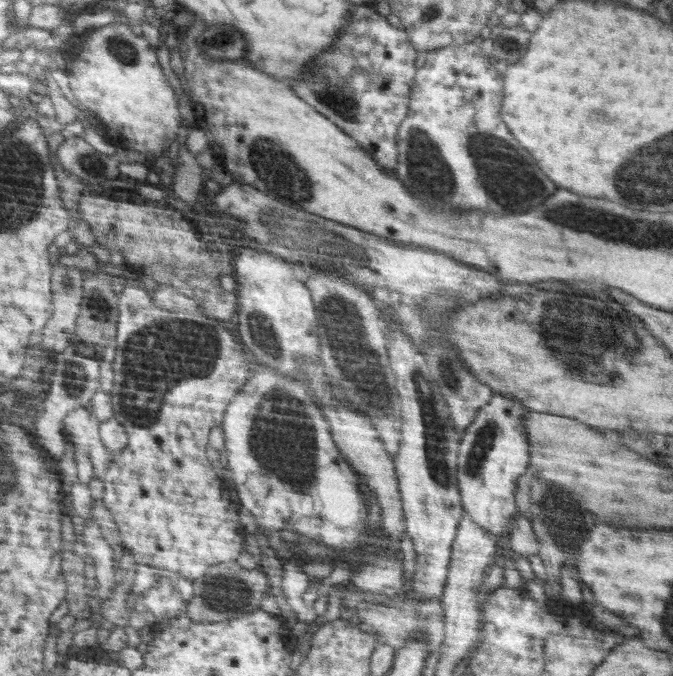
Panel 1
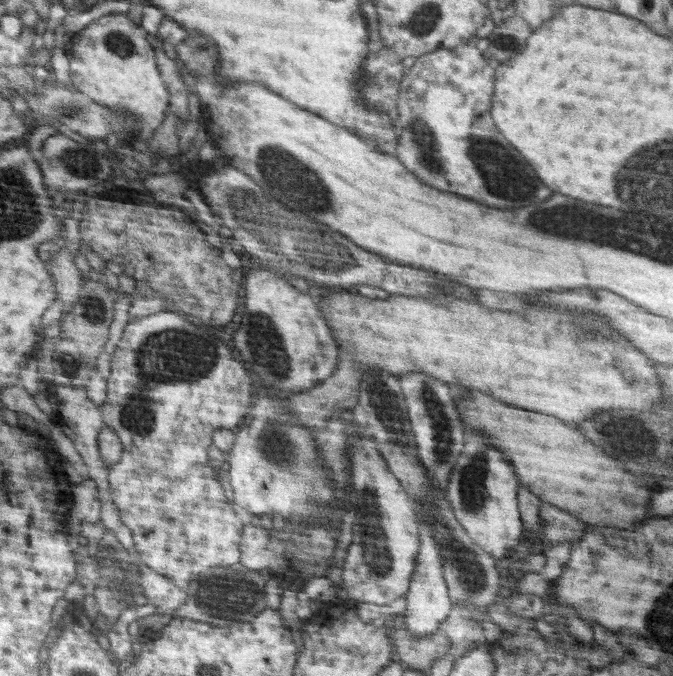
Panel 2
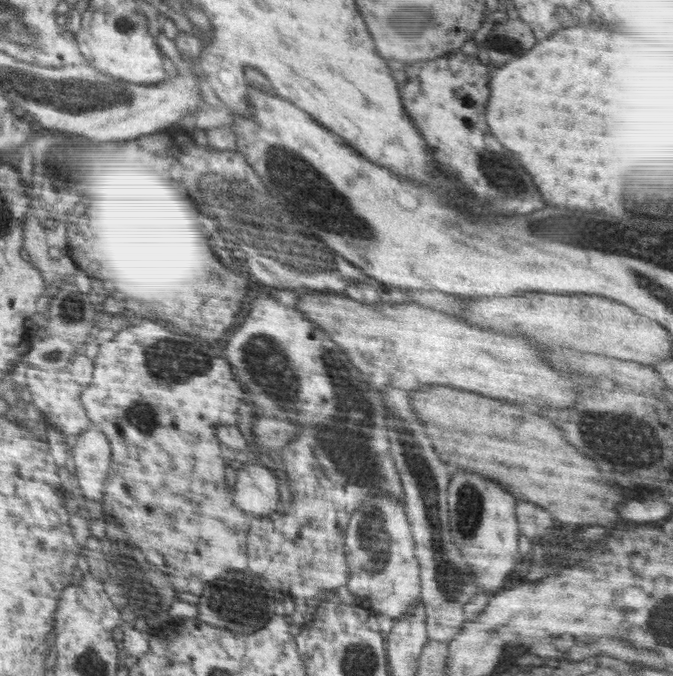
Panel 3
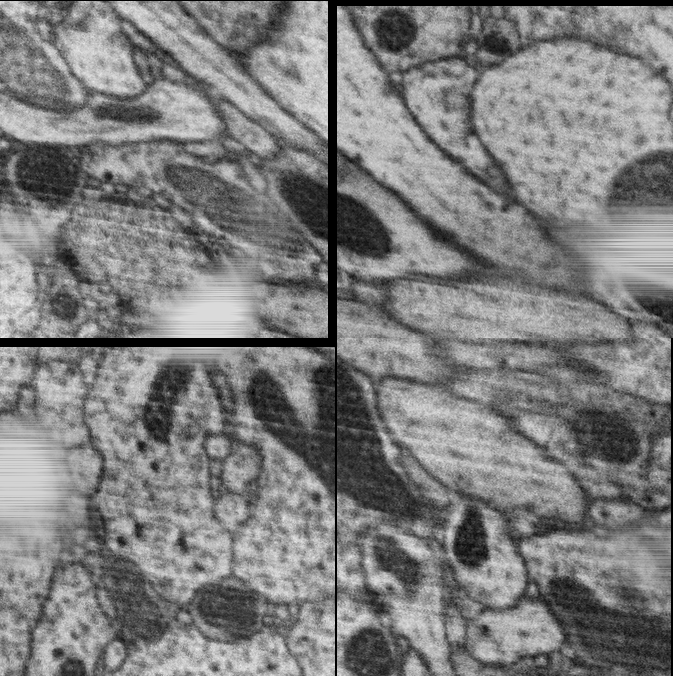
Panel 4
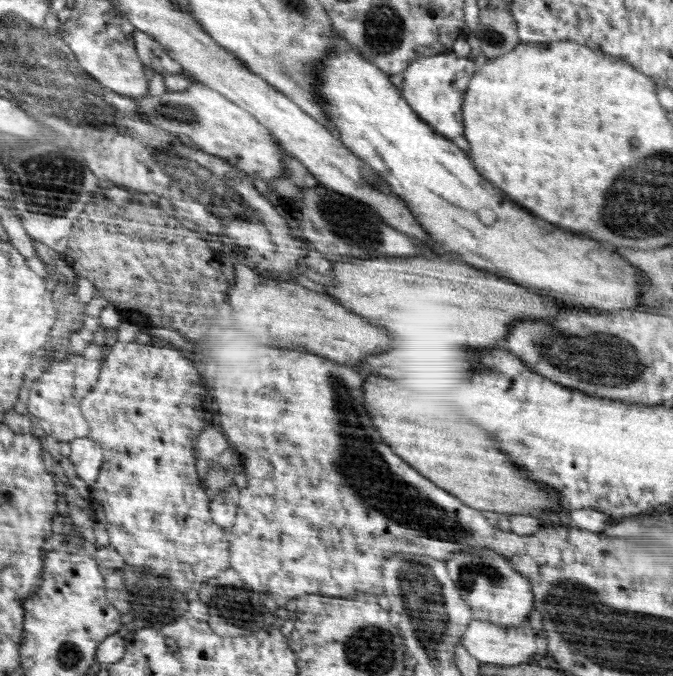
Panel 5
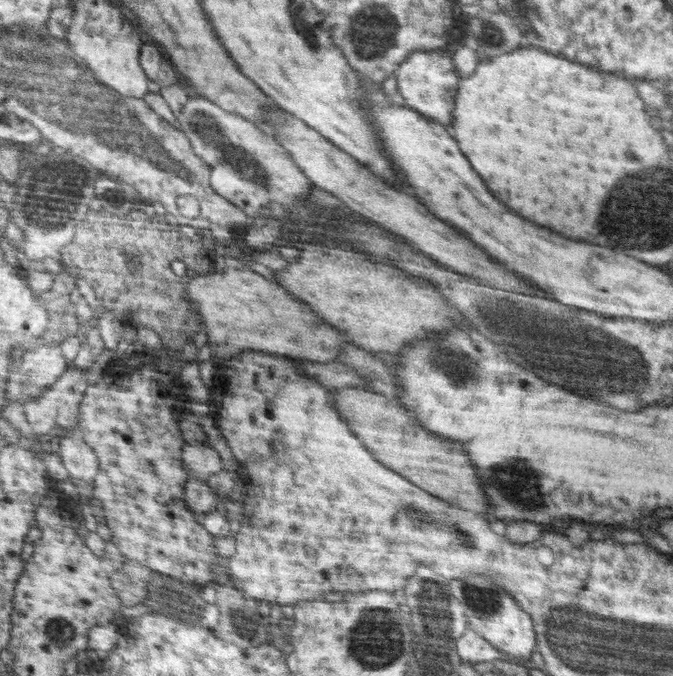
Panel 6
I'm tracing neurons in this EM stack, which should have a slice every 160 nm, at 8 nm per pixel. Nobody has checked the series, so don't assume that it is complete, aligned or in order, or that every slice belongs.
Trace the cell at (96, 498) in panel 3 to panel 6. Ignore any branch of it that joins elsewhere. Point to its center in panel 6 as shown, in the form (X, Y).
(82, 464)

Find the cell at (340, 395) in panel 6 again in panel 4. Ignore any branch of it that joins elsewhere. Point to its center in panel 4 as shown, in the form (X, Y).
(471, 448)

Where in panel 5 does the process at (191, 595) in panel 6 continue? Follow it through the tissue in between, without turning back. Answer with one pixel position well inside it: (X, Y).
(155, 602)

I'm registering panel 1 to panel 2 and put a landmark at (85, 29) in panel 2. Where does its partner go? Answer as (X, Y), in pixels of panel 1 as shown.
(85, 29)

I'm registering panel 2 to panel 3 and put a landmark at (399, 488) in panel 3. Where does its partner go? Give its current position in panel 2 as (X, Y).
(400, 488)

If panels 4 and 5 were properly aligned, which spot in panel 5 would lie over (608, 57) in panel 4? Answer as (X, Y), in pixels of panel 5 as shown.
(609, 52)

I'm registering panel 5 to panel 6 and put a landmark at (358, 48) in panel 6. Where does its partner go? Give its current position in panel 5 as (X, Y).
(363, 48)

